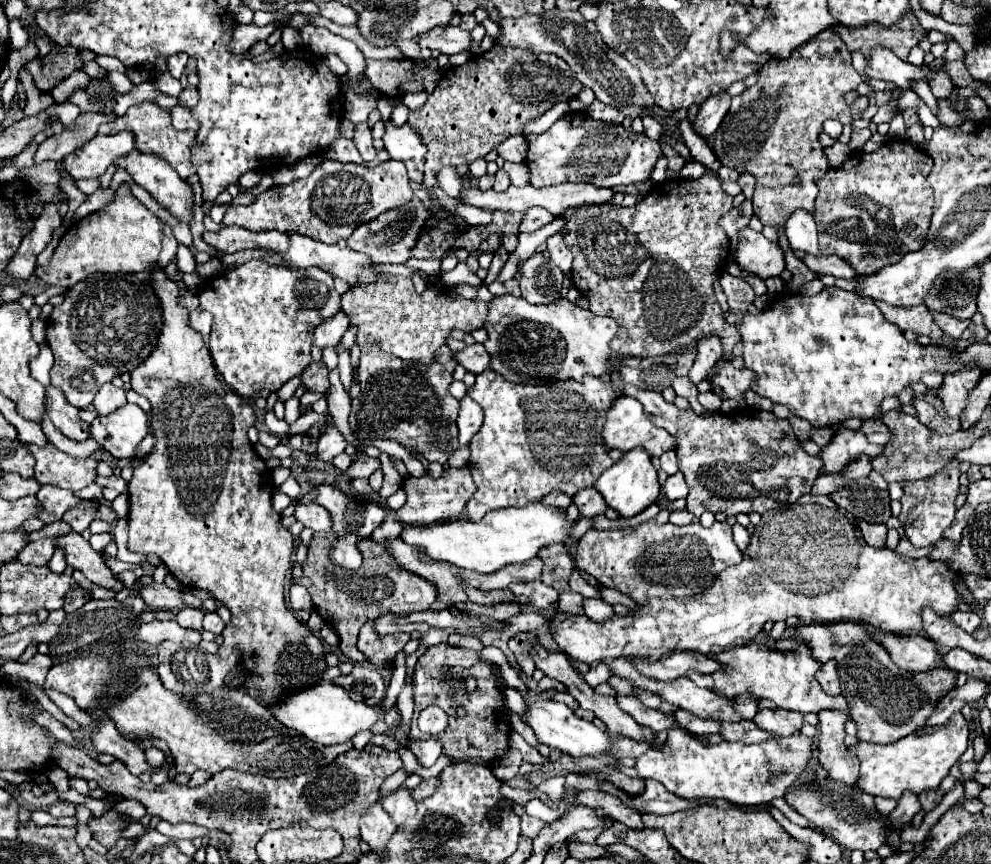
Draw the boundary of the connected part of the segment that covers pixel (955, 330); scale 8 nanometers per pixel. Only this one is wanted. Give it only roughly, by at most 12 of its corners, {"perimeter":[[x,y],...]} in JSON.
{"perimeter":[[945,313],[933,319],[949,337],[961,339],[971,321],[953,319]]}

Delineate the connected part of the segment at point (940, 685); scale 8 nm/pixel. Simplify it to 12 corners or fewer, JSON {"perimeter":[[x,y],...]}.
{"perimeter":[[857,623],[803,625],[837,661],[859,741],[925,727],[957,673],[905,679]]}

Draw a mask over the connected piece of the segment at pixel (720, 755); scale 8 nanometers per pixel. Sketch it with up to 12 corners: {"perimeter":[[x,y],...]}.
{"perimeter":[[681,727],[635,769],[685,799],[761,805],[807,767],[795,731],[703,745]]}

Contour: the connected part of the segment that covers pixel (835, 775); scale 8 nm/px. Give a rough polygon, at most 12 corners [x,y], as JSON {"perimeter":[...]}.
{"perimeter":[[843,711],[819,713],[819,763],[855,783],[859,761],[845,747]]}

